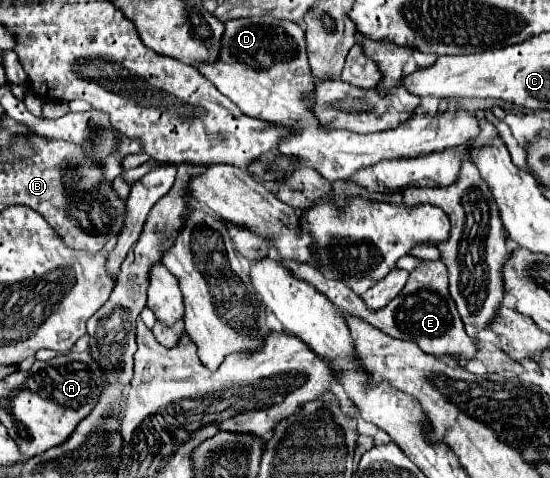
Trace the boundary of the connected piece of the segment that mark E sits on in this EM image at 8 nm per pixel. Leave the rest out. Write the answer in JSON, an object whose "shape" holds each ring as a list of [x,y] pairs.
{"shape":[[[281,261],[293,277],[307,281],[309,285],[313,285],[317,291],[321,291],[323,295],[327,295],[327,299],[343,313],[349,313],[357,319],[363,319],[365,323],[377,327],[379,331],[383,331],[389,337],[395,339],[405,339],[405,341],[413,341],[417,343],[425,353],[435,355],[435,357],[465,357],[471,359],[475,357],[475,345],[469,339],[469,335],[465,333],[463,321],[457,313],[455,303],[451,301],[451,295],[447,293],[447,267],[441,261],[423,261],[419,263],[411,273],[409,279],[405,283],[405,287],[401,289],[401,293],[387,305],[387,309],[381,309],[381,313],[371,313],[369,309],[363,309],[361,297],[355,295],[351,289],[347,289],[341,281],[333,281],[321,275],[319,269],[311,267],[311,265],[299,265],[297,261]]]}

